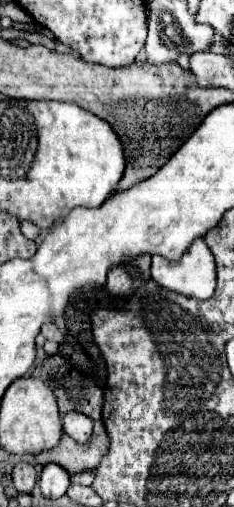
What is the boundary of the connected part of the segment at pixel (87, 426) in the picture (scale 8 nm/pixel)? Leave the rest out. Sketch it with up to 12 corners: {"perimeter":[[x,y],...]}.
{"perimeter":[[76,413],[62,417],[66,435],[78,443],[92,435],[90,417]]}

